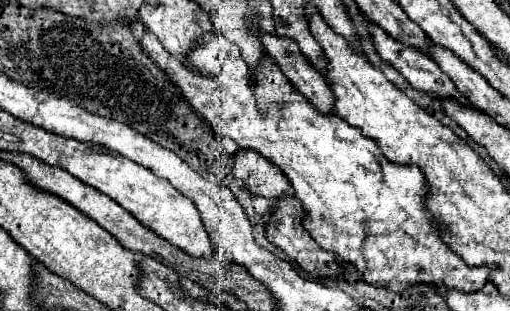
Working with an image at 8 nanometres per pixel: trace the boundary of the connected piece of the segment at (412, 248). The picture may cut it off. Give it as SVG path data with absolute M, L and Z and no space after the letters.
M144 25L140 45L142 51L154 61L154 65L162 69L174 85L180 87L182 95L188 99L194 111L204 117L216 134L230 137L242 149L258 151L288 177L290 185L294 187L296 199L306 211L304 227L312 233L314 241L320 247L334 251L342 261L358 267L360 279L372 285L384 285L392 291L400 291L416 283L454 287L466 293L484 287L494 265L468 267L462 257L458 257L440 239L438 229L430 221L430 215L424 207L426 183L422 171L416 165L396 165L386 161L378 145L372 139L364 137L360 129L348 125L342 117L324 117L324 113L316 113L316 109L312 109L312 105L308 105L308 101L304 101L304 97L296 93L296 87L288 81L288 77L284 77L280 67L266 51L262 53L256 67L250 67L242 59L236 43L230 43L216 31L206 31L188 51L186 61L180 61L172 57L164 49L164 45L160 45L160 41L152 33L148 33Z

